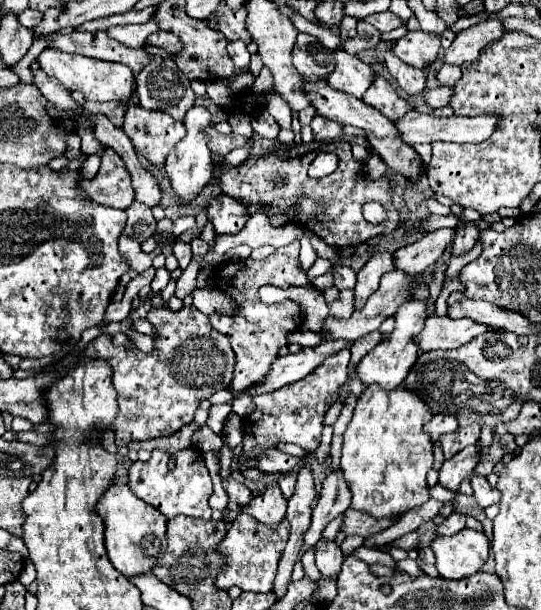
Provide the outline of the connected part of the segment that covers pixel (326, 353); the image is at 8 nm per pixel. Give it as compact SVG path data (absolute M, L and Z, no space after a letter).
M324 339L314 349L302 349L296 355L288 353L286 357L276 357L276 363L272 363L268 375L264 375L264 379L260 379L256 387L248 387L246 391L248 391L248 395L262 395L262 393L272 393L284 385L296 383L296 381L304 379L308 373L312 373L326 357L330 357L346 347L352 347L352 343Z

